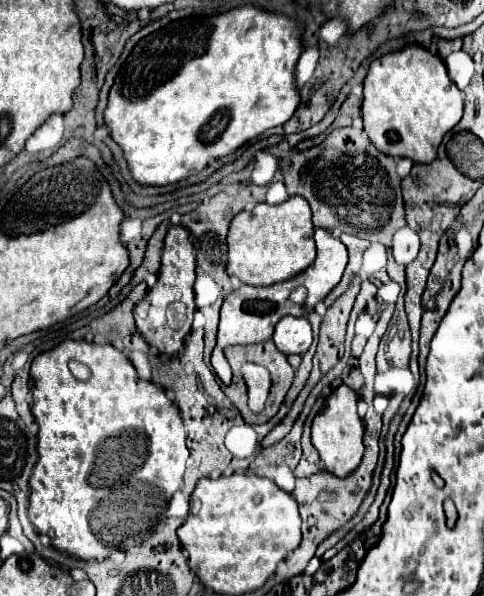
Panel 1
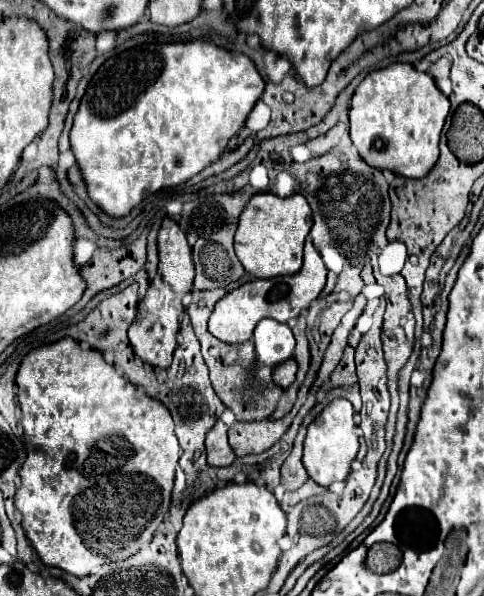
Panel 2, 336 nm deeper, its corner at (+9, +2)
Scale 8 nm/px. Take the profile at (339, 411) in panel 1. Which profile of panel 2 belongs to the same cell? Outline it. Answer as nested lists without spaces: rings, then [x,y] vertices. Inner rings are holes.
[[[334,399],[324,411],[308,425],[304,441],[304,467],[318,485],[328,487],[334,481],[344,481],[350,473],[350,463],[358,453],[358,437],[354,435],[354,409],[348,399]]]

